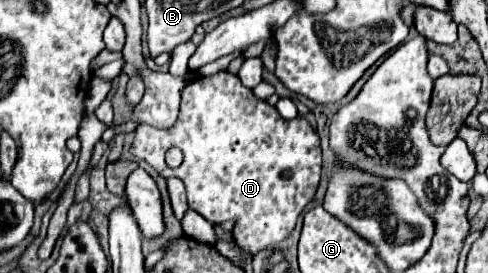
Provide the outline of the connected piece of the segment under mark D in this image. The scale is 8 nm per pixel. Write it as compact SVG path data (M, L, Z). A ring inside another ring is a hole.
M219 72L207 78L195 78L183 90L181 110L175 126L167 130L137 128L131 154L151 164L165 178L169 176L181 178L187 188L189 208L199 212L205 220L209 222L235 220L237 224L233 228L233 238L249 254L255 254L289 236L289 232L295 228L297 216L313 200L321 176L319 136L309 126L309 122L305 118L295 118L291 122L283 120L273 106L269 106L265 100L259 100L249 88L241 84L237 76L229 72ZM173 146L181 148L185 156L183 164L175 170L165 164L165 152ZM283 170L291 170L293 176L283 178L281 176ZM287 182L297 182L297 198L289 198L293 196L291 190L293 184Z

